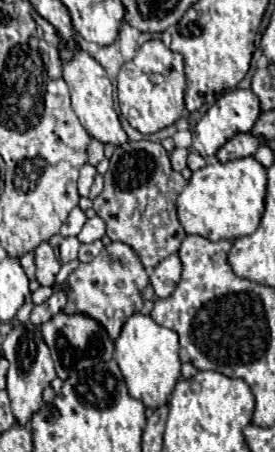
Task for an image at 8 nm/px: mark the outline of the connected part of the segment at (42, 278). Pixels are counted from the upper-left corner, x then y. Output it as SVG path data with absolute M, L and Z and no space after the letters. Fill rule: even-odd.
M43 241L33 253L35 253L35 265L37 265L37 281L41 285L53 285L53 279L61 269L55 249L47 241Z

